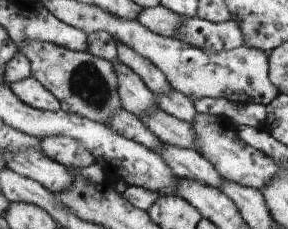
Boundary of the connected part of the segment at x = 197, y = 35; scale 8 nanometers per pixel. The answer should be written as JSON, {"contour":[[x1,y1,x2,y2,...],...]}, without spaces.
{"contour":[[195,16,184,22,178,37,208,51,231,50,247,45,240,24,235,20,214,23]]}

